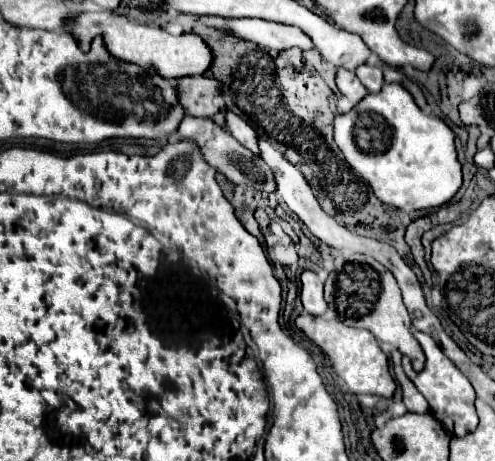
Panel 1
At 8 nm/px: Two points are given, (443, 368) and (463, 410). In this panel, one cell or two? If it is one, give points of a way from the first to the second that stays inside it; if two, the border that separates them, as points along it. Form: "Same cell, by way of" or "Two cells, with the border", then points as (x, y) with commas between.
Same cell, by way of (450, 386)

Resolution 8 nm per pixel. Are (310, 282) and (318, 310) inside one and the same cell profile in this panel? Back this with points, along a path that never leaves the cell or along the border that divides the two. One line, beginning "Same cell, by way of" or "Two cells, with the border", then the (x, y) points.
Same cell, by way of (316, 296)

